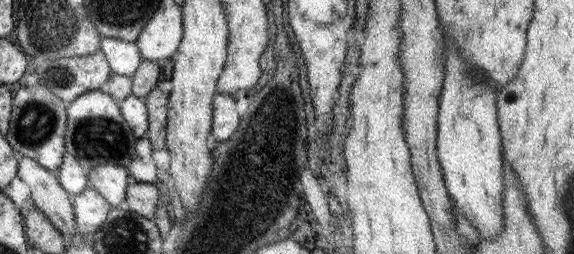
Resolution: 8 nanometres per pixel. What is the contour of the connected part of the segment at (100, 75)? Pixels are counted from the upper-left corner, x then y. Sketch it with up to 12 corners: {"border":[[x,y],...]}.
{"border":[[100,50],[45,59],[40,83],[68,104],[114,74]]}

